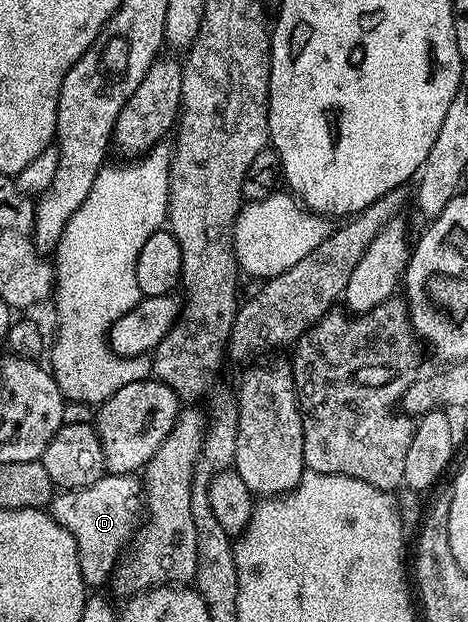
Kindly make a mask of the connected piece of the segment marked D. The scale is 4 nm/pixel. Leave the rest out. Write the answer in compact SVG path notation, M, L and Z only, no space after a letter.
M107 472L100 480L96 480L96 484L88 484L88 488L79 490L63 490L55 493L50 501L48 513L76 540L80 556L80 576L87 587L102 588L105 582L107 585L111 581L123 557L121 554L126 541L135 537L143 521L144 486L136 479L134 474Z

